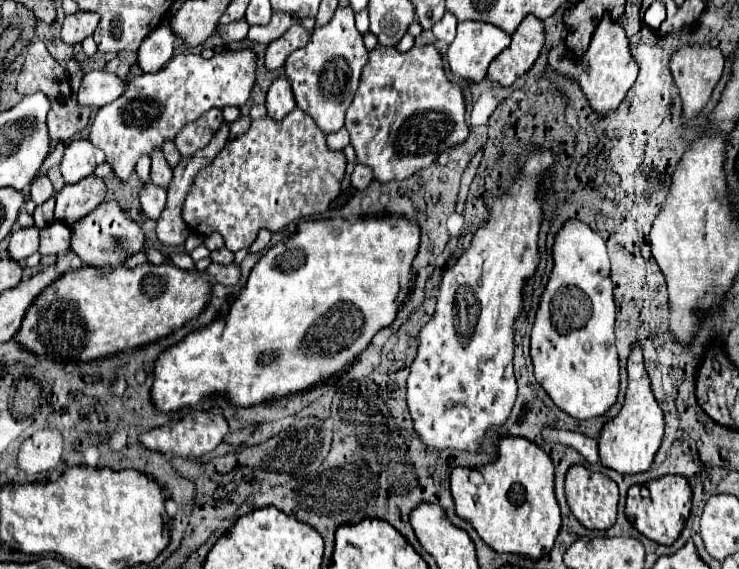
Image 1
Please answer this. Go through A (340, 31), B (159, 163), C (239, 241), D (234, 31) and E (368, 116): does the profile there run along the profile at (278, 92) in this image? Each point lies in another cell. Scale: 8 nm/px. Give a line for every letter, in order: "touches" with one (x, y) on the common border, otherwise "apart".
A: touches (290, 86)
B: apart
C: touches (283, 118)
D: apart
E: apart

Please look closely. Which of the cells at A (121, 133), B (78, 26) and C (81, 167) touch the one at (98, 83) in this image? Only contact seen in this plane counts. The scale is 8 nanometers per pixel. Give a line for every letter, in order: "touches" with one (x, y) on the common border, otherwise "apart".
A: touches (118, 97)
B: apart
C: apart

